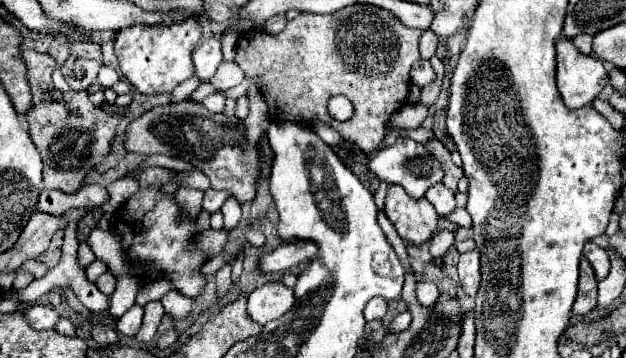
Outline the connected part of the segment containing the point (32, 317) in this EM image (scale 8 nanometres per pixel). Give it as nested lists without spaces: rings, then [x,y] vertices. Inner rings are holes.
[[[34,304],[30,310],[26,310],[26,318],[36,330],[52,330],[58,324],[60,314],[46,304]]]

